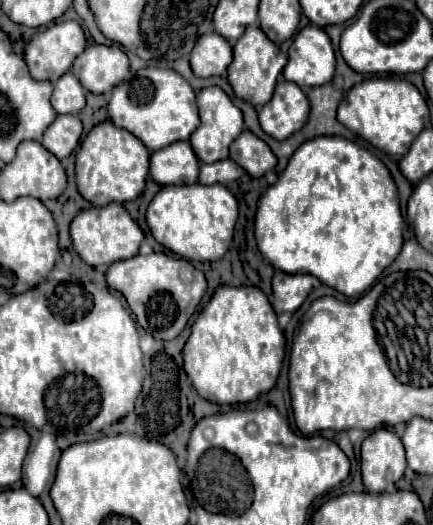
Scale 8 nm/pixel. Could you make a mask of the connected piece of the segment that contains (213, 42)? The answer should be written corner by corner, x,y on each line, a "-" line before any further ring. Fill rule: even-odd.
216,32
200,36
198,44
190,54
190,66
196,76
222,76
232,64
232,46

